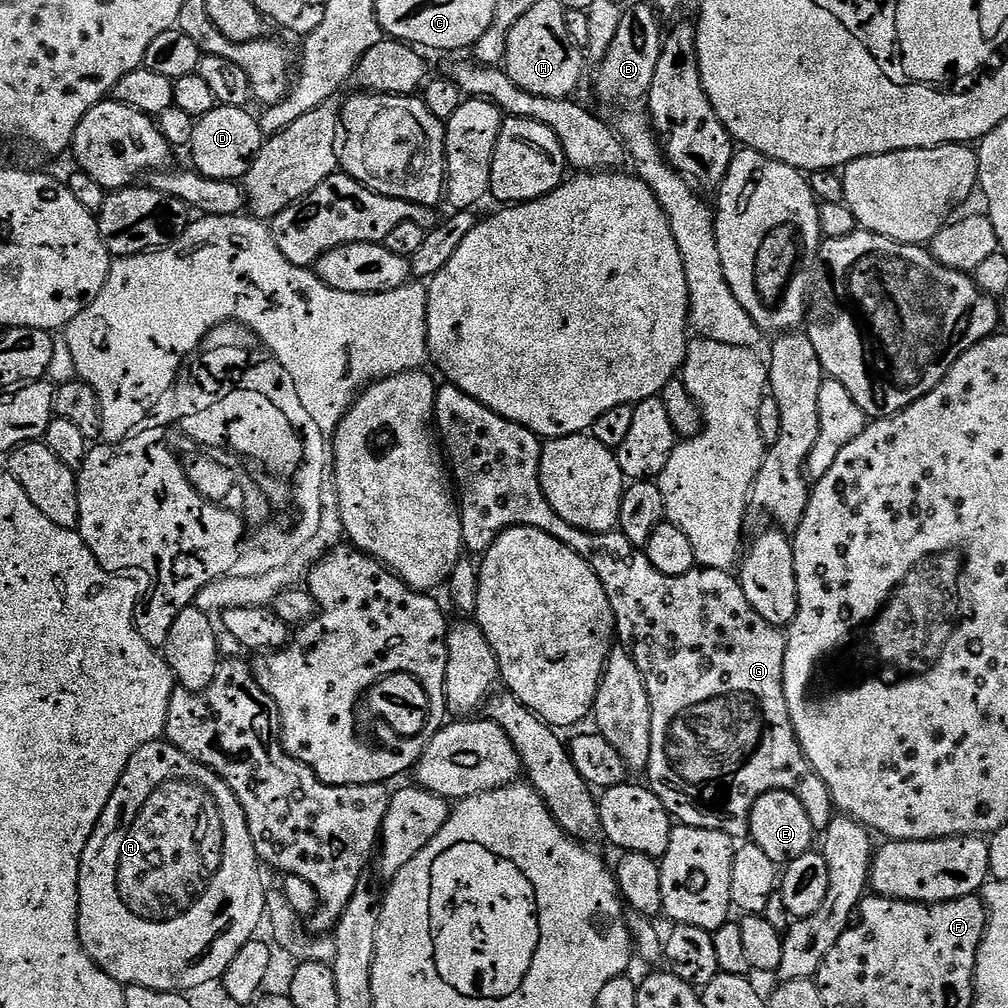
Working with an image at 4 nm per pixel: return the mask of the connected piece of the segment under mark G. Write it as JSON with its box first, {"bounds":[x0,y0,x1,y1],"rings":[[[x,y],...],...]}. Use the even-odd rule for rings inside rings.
{"bounds":[434,382,834,842],"rings":[[[444,382],[437,387],[434,424],[438,429],[439,439],[440,436],[444,439],[444,448],[448,451],[446,460],[450,465],[451,475],[454,477],[455,491],[458,493],[462,538],[464,539],[464,547],[469,553],[483,554],[487,552],[488,547],[508,528],[537,528],[554,538],[558,538],[558,542],[569,544],[589,564],[594,570],[594,574],[598,574],[598,578],[610,598],[610,606],[616,619],[616,631],[619,639],[628,640],[624,642],[630,649],[638,670],[642,670],[644,675],[646,690],[652,703],[652,734],[650,738],[650,762],[646,769],[649,780],[647,780],[647,783],[650,785],[652,792],[658,794],[658,798],[662,798],[662,802],[671,816],[680,824],[689,824],[692,828],[718,830],[722,834],[732,837],[733,841],[740,842],[749,835],[750,814],[756,799],[767,792],[782,790],[794,794],[794,798],[798,798],[798,802],[802,802],[802,806],[806,806],[806,814],[810,814],[810,822],[817,830],[828,828],[834,815],[832,795],[826,786],[826,782],[822,782],[820,775],[812,769],[810,762],[804,756],[804,751],[798,742],[796,731],[792,725],[790,710],[786,704],[786,694],[784,693],[785,633],[774,627],[770,622],[766,622],[766,618],[762,618],[762,614],[758,614],[750,606],[750,602],[746,602],[746,594],[742,590],[739,579],[731,571],[723,572],[722,570],[699,566],[693,568],[690,574],[682,574],[681,576],[658,574],[658,570],[654,570],[654,566],[650,566],[650,558],[641,549],[635,548],[624,537],[623,532],[613,530],[593,534],[570,526],[570,522],[566,522],[553,510],[542,490],[542,482],[540,481],[541,437],[535,436],[526,426],[522,426],[518,422],[510,422],[499,416],[498,413],[490,411],[486,406],[482,406],[482,402],[470,398],[462,390],[455,388],[453,384]]]}

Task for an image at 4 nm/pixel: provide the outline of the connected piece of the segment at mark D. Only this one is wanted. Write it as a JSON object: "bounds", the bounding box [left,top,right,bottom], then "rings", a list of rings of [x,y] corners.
{"bounds":[190,106,266,181],"rings":[[[217,106],[210,110],[210,114],[199,117],[194,126],[194,138],[190,149],[191,167],[206,178],[243,181],[266,139],[263,130],[260,129],[259,119],[255,115],[252,117],[250,113],[248,108]]]}

